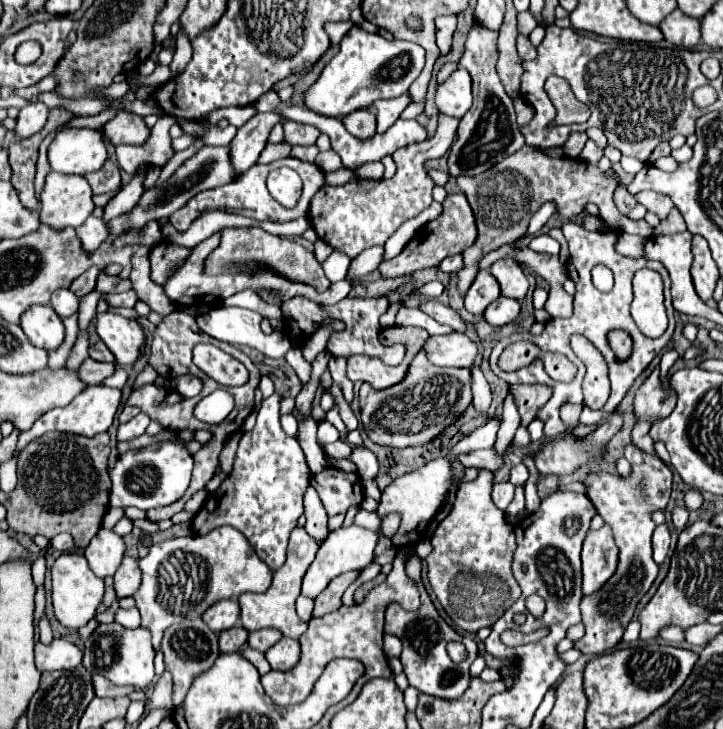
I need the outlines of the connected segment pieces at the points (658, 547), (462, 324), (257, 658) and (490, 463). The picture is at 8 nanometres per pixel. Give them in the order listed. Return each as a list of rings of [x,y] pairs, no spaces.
[[[662,523],[654,529],[654,537],[652,537],[652,547],[654,547],[654,561],[660,565],[670,549],[670,529],[668,523]]]
[[[426,301],[420,309],[422,309],[424,313],[428,313],[432,319],[436,319],[438,323],[450,325],[454,331],[460,331],[460,333],[466,331],[466,321],[464,321],[464,317],[462,317],[458,311],[454,311],[452,307],[442,305],[440,301]]]
[[[246,647],[244,649],[244,653],[242,653],[256,669],[258,669],[258,673],[260,675],[264,675],[264,673],[268,673],[272,667],[270,667],[270,663],[266,661],[266,657],[264,657],[264,653],[260,653],[260,651],[256,651],[256,649],[250,649],[250,647]]]
[[[484,449],[484,451],[470,451],[470,453],[464,453],[462,457],[458,457],[458,461],[464,465],[464,467],[486,467],[490,471],[496,471],[504,465],[502,457],[496,457],[496,453],[492,449]]]

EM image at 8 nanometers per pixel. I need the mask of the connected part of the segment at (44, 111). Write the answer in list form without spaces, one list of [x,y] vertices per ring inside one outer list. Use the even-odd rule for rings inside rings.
[[[28,103],[24,109],[20,109],[16,117],[14,133],[18,139],[28,139],[34,133],[38,133],[48,117],[48,107],[44,103]]]

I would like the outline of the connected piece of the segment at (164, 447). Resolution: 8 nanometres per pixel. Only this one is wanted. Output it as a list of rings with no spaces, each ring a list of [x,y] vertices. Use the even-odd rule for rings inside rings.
[[[182,431],[182,441],[160,441],[142,449],[128,451],[118,457],[114,469],[110,471],[112,489],[110,489],[110,505],[112,507],[138,507],[148,511],[152,507],[164,507],[178,501],[188,485],[192,475],[192,455],[186,443],[192,441],[190,431]]]

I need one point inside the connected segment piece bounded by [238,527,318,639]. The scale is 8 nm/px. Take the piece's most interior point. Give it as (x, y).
(275, 608)

